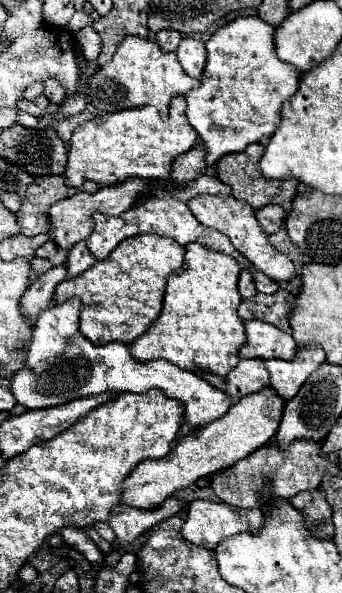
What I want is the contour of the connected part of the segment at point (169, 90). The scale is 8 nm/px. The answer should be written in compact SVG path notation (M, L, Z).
M127 36L119 48L115 50L113 58L99 68L89 80L89 98L91 104L97 108L99 114L105 112L119 112L135 106L153 104L159 114L165 118L169 114L169 102L175 94L185 94L187 90L199 86L199 80L187 76L181 70L177 54L163 52L153 38L139 38Z

